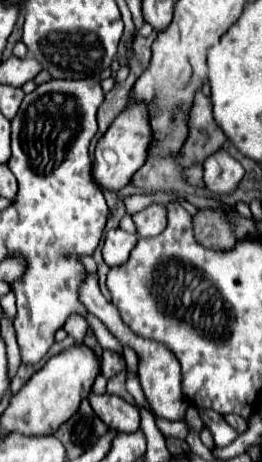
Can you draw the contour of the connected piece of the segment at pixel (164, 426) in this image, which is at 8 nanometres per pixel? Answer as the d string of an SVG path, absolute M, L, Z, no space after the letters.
M154 415L156 425L165 437L175 437L178 439L185 440L189 427L184 420L171 422Z

